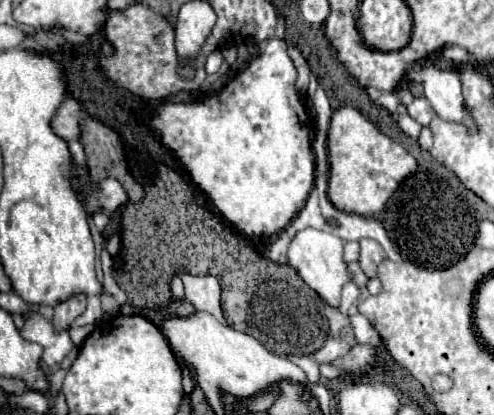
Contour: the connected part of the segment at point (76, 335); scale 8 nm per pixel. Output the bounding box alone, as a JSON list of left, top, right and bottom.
[69,324,93,344]

